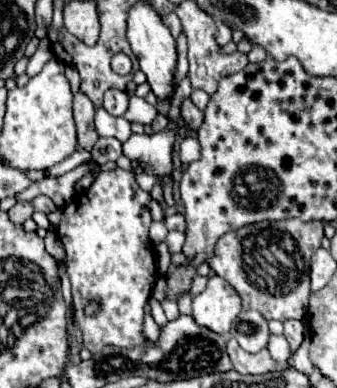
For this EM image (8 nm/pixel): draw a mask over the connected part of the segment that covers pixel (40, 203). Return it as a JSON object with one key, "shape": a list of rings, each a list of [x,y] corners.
{"shape":[[[47,196],[35,198],[31,204],[35,206],[35,210],[39,210],[39,212],[43,212],[43,214],[51,214],[51,212],[55,212],[55,210],[57,210],[57,206],[53,204],[53,200],[51,200],[51,198],[47,198]]]}

